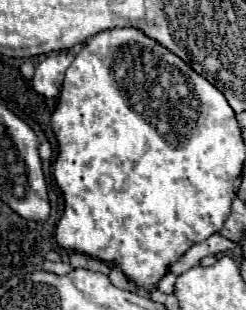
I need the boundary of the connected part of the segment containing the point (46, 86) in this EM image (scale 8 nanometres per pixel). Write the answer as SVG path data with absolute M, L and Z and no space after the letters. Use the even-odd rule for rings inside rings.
M51 53L47 55L33 75L33 89L45 97L57 97L63 85L65 69L71 65L73 53Z

